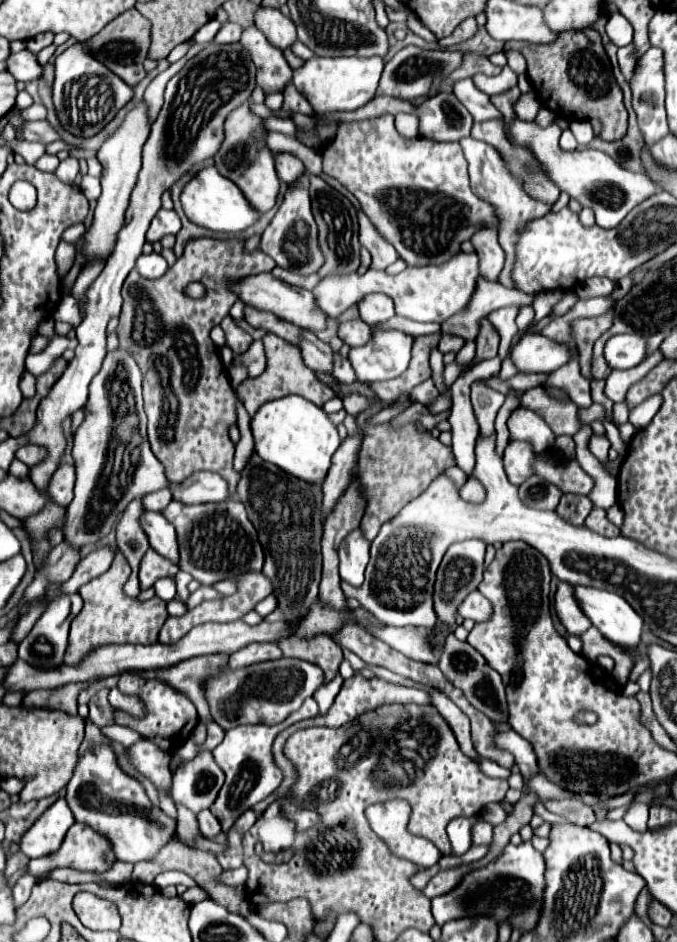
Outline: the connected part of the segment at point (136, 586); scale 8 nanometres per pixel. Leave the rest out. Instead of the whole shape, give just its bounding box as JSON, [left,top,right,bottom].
[116,496,150,596]

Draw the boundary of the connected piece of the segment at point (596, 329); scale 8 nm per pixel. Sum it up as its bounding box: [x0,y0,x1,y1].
[572,310,614,380]

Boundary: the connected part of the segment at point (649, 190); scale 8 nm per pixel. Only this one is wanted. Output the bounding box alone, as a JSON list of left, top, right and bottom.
[512,120,658,228]

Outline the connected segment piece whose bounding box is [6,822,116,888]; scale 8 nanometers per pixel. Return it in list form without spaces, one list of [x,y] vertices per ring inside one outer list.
[[[74,822],[60,846],[60,850],[56,850],[53,854],[48,856],[42,856],[36,858],[36,860],[30,860],[24,868],[20,868],[18,872],[14,872],[12,876],[6,878],[6,884],[8,888],[14,888],[14,884],[20,880],[20,876],[24,874],[30,874],[34,878],[40,878],[44,872],[48,870],[54,870],[54,868],[60,868],[60,866],[66,866],[66,868],[74,868],[74,870],[80,870],[80,872],[94,872],[94,874],[104,874],[106,870],[110,870],[116,862],[116,856],[114,856],[114,850],[112,850],[112,842],[108,842],[108,838],[104,838],[104,834],[92,830],[90,826],[84,826],[82,822]]]

